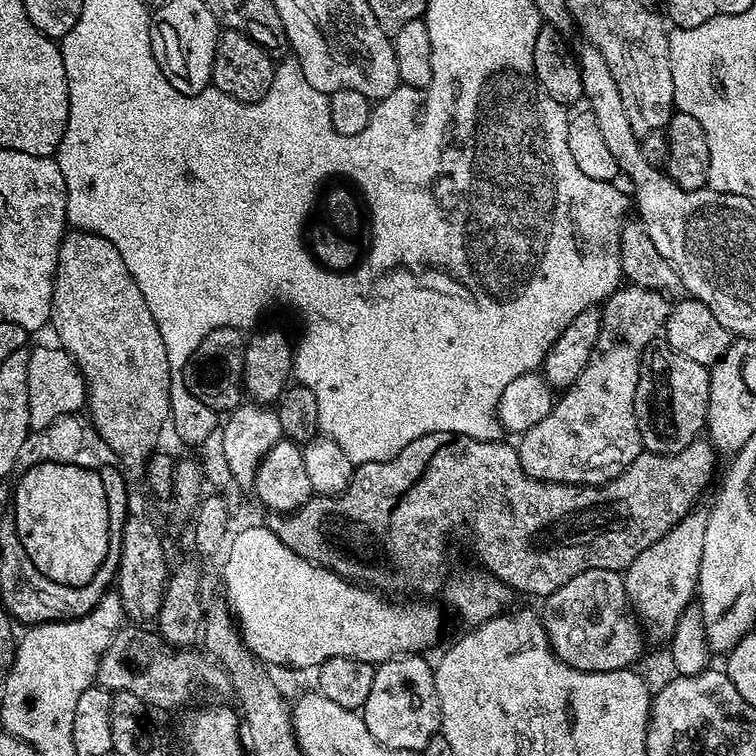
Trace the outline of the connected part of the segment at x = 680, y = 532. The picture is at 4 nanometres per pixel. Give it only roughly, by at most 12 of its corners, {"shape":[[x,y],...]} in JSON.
{"shape":[[709,509],[624,569],[649,641],[671,641],[698,596]]}

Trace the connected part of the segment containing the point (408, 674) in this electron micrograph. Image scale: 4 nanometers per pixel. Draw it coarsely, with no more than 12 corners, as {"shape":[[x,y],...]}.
{"shape":[[420,654],[376,668],[362,715],[382,746],[423,753],[440,730]]}

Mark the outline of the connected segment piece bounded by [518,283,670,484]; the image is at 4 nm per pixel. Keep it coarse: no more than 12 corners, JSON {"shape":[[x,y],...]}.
{"shape":[[625,283],[586,370],[519,437],[545,484],[605,484],[640,456],[640,357],[670,300]]}

